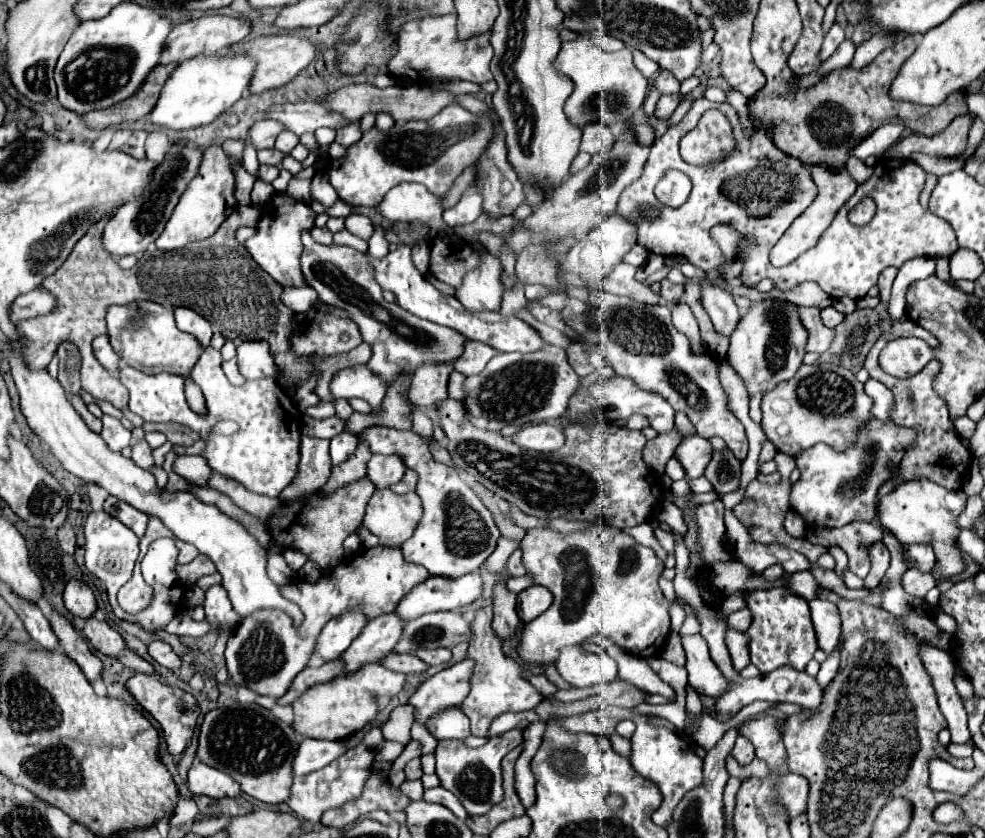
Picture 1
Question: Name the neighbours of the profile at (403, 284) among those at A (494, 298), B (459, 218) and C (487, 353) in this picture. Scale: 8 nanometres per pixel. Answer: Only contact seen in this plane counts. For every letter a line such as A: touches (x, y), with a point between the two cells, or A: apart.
A: touches (472, 311)
B: apart
C: touches (485, 343)

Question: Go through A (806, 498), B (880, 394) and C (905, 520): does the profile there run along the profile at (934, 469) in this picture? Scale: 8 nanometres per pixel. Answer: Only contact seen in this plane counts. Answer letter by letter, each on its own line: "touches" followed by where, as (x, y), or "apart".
A: touches (900, 425)
B: touches (892, 395)
C: touches (922, 477)

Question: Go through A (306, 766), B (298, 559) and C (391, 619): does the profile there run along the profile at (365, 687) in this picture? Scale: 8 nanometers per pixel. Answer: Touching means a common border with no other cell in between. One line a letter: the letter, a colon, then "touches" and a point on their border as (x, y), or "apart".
A: touches (323, 738)
B: apart
C: touches (361, 667)

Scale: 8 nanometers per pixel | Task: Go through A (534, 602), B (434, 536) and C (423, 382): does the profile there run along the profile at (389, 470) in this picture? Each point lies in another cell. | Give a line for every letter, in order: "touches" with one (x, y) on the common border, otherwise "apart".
A: apart
B: touches (391, 455)
C: apart

